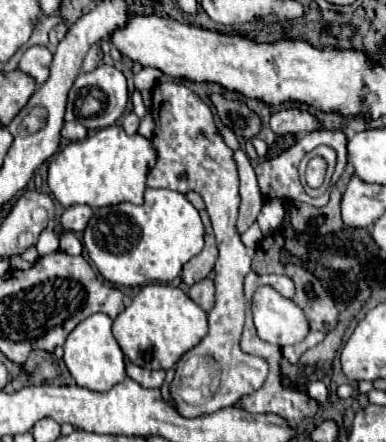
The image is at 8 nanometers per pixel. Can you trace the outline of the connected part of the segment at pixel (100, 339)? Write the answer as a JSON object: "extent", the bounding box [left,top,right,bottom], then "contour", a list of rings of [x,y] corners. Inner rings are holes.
{"extent":[64,313,126,391],"contour":[[[94,313],[78,323],[64,343],[64,363],[74,381],[90,391],[106,391],[122,381],[126,377],[124,353],[112,335],[112,319],[104,313]]]}

